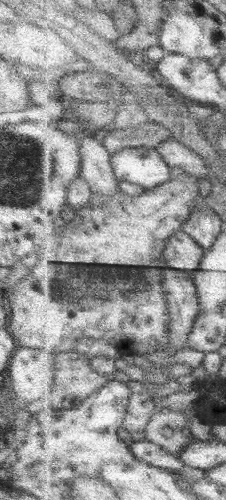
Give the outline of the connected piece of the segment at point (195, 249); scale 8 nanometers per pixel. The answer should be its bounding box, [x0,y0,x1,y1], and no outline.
[165,230,206,276]

